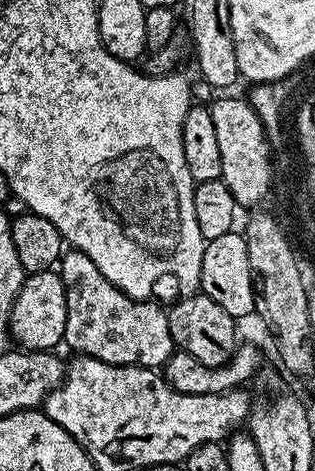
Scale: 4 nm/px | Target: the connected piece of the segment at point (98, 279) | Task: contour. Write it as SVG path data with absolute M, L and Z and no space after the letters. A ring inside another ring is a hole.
M73 249L67 250L60 260L60 274L64 281L64 293L68 293L68 325L66 326L65 346L70 346L74 353L88 359L99 359L105 363L111 363L117 367L148 367L151 369L165 368L166 362L170 360L170 356L174 354L176 345L172 341L172 333L168 329L168 317L166 311L163 310L157 302L147 301L145 299L133 299L128 297L120 289L116 289L116 285L112 285L112 281L108 281L108 277L104 277L104 273L100 273L100 269L96 269L96 265L92 265L92 257L88 257L84 253Z

